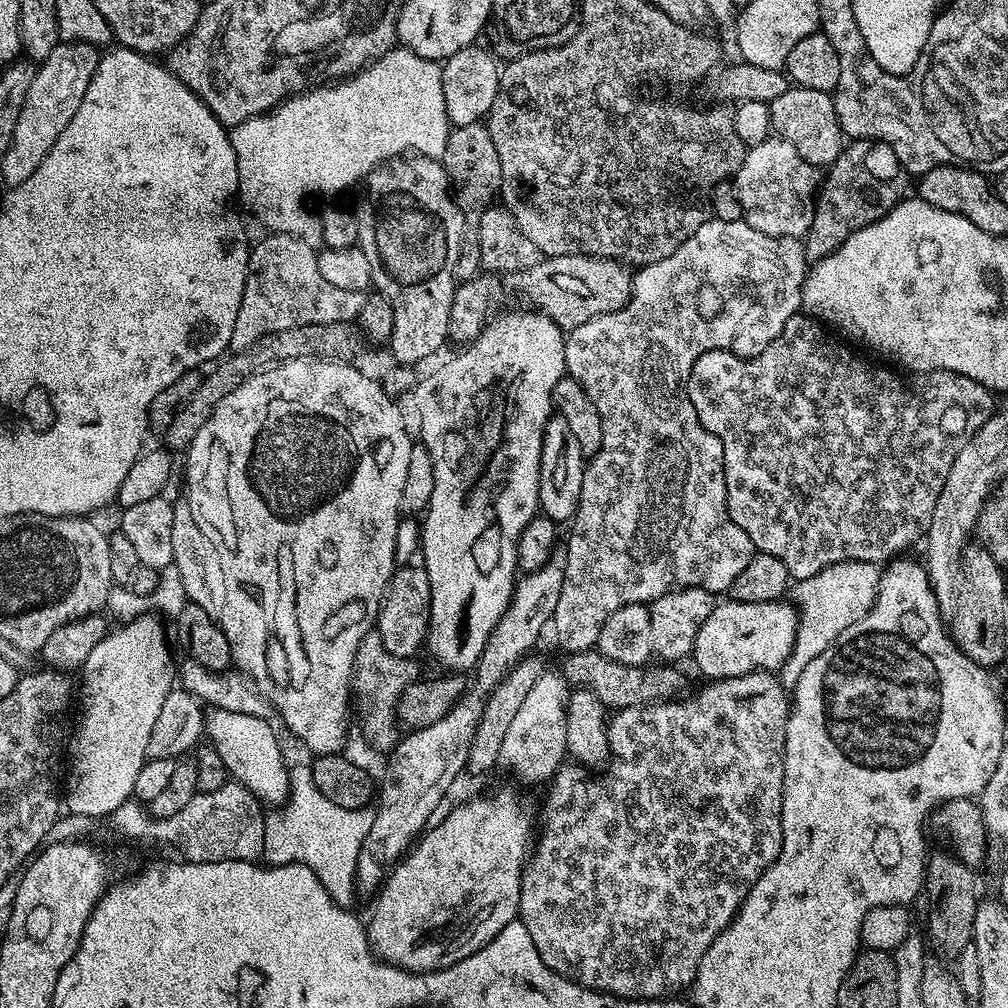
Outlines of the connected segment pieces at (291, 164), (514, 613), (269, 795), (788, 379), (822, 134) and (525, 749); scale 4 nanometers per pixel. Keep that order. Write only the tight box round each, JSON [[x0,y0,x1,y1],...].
[[230,46,450,245],[356,546,566,893],[206,708,289,805],[686,314,994,581],[768,86,846,166],[499,670,570,784]]

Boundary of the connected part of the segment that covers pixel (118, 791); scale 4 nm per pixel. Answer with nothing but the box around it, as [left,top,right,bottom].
[66,614,174,818]

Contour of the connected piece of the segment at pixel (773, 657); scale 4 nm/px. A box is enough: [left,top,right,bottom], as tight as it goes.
[691,598,798,681]

